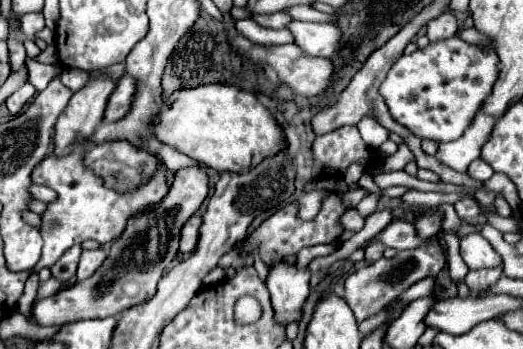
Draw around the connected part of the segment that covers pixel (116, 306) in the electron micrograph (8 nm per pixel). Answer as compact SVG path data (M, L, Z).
M202 168L178 170L164 200L128 220L126 230L118 240L112 242L108 258L88 280L76 282L74 286L64 286L54 296L42 298L32 304L34 322L40 326L62 326L86 318L114 316L126 308L146 302L150 296L154 296L158 280L164 276L166 268L178 254L180 228L202 206L206 196L208 176Z

